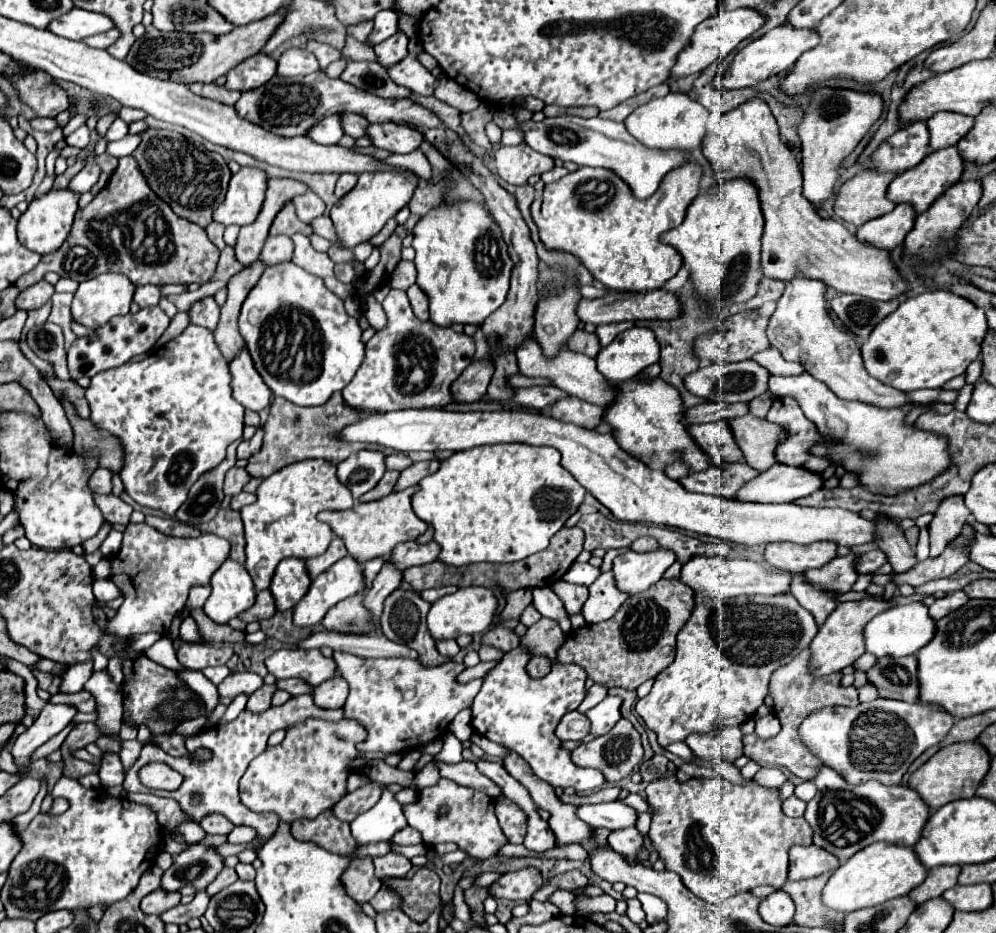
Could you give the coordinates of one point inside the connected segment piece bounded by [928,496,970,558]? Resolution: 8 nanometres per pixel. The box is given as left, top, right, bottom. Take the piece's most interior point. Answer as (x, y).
(951, 514)

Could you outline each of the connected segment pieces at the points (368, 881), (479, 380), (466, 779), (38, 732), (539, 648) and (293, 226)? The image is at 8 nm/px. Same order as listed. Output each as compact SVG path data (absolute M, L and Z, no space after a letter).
M372 858L356 860L348 866L348 870L342 874L342 882L346 886L346 892L356 898L356 902L370 902L370 898L380 888L380 878L374 874Z
M492 358L480 360L476 364L470 364L458 380L450 386L452 398L458 404L468 404L468 402L478 402L482 396L486 396L488 382L494 374L494 364Z
M460 762L460 764L438 764L440 766L440 776L444 778L450 778L462 786L470 786L470 788L476 788L484 794L488 794L490 798L500 798L502 796L502 790L498 790L498 784L490 782L490 778L486 778L484 774L480 774L476 770L476 764L474 762Z
M48 702L46 708L40 712L40 716L36 718L36 722L26 730L22 732L18 738L16 738L16 744L12 746L12 756L14 760L18 762L18 772L26 774L30 764L28 764L28 758L30 754L42 746L46 740L50 740L54 734L58 734L62 728L66 728L72 718L78 714L78 710L74 710L74 706L66 706L66 704L52 704Z
M542 618L534 626L526 630L526 634L520 640L520 646L526 648L530 654L548 654L550 648L550 658L556 662L556 650L564 642L564 632L554 620Z
M286 202L286 206L282 206L282 210L276 214L274 224L272 224L272 234L288 234L292 236L294 232L302 232L302 234L312 234L312 228L308 224L302 224L292 208L292 202Z

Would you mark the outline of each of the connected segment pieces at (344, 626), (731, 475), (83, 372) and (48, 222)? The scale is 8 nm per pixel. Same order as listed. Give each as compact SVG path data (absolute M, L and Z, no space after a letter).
M366 590L356 594L354 598L346 598L332 606L322 620L322 626L328 632L346 632L346 634L378 634L374 626L370 626L370 614L362 606L362 598L366 598Z
M734 462L732 466L710 468L700 474L692 474L682 478L680 484L690 492L714 494L724 498L736 498L738 490L742 490L750 480L754 480L760 472L750 468L746 462Z
M148 306L142 308L136 314L126 314L126 316L116 316L108 324L100 326L94 336L88 338L78 338L72 348L68 350L68 368L70 368L70 378L78 380L80 376L94 376L106 368L116 368L126 364L130 358L138 354L146 354L156 340L162 336L162 332L168 328L170 318L158 308L158 306Z
M50 190L48 194L30 202L28 210L18 220L18 240L22 246L36 254L50 254L62 246L68 238L74 222L74 214L78 210L78 194L70 190Z

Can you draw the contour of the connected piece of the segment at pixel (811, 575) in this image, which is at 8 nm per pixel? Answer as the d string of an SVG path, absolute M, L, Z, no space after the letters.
M850 552L848 556L842 556L842 558L836 556L830 564L826 564L818 570L808 570L806 578L808 578L808 582L814 582L826 590L834 588L836 592L838 590L848 592L858 578L856 560L858 560L858 554L854 554L854 552Z

